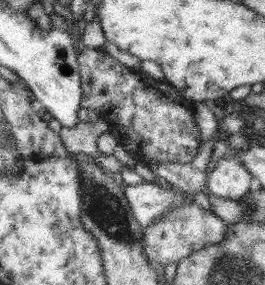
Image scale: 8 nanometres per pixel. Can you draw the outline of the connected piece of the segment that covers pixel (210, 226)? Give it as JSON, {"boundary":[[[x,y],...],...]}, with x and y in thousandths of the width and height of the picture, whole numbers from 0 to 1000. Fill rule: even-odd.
{"boundary":[[[694,712],[642,733],[600,775],[540,796],[540,881],[585,933],[668,923],[777,860],[830,849],[857,818],[857,793],[796,733],[777,737],[740,712]]]}

